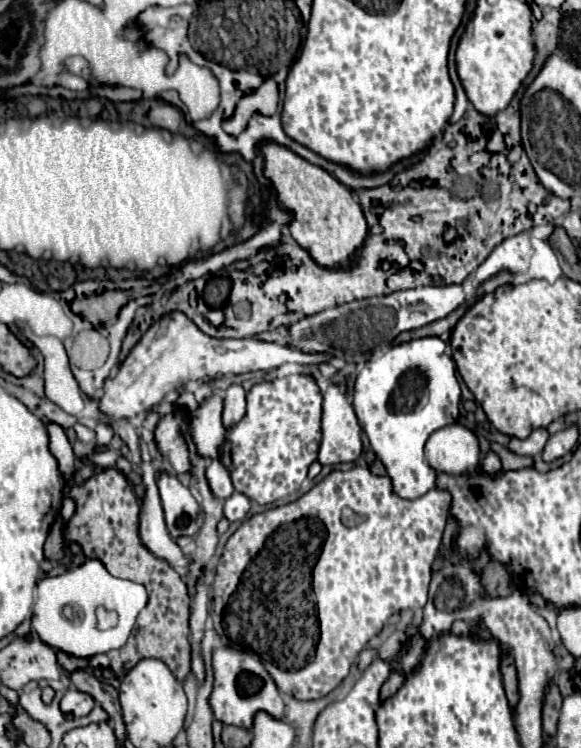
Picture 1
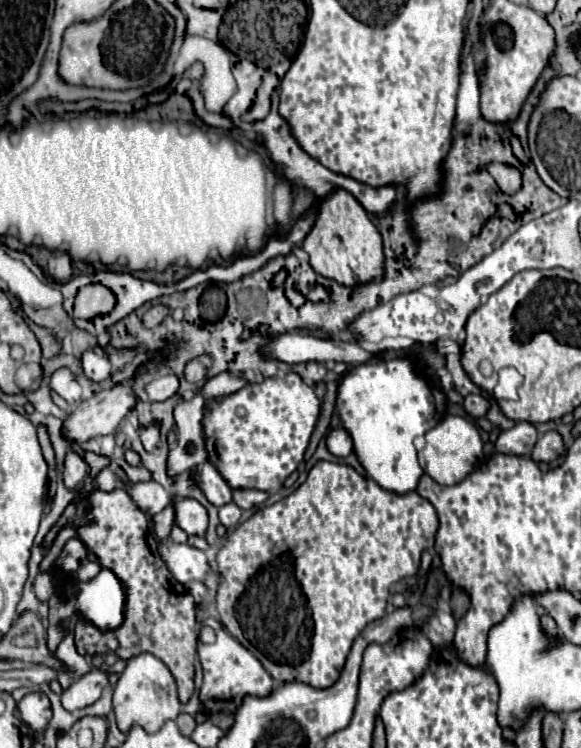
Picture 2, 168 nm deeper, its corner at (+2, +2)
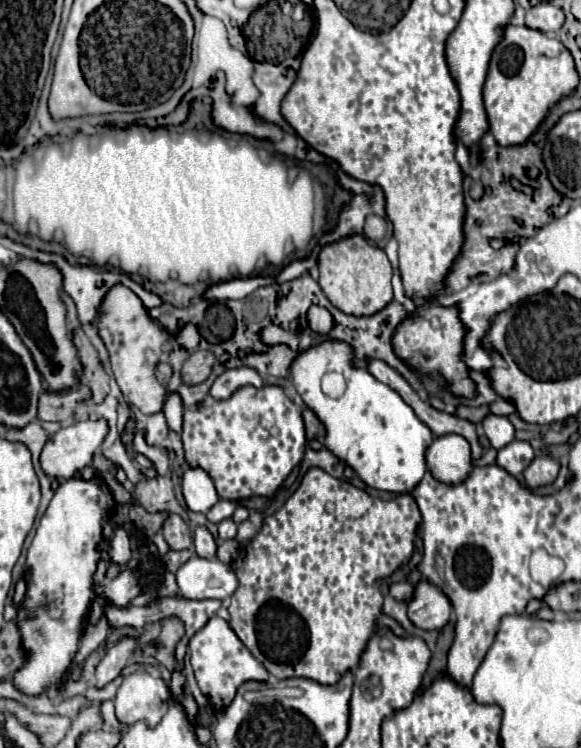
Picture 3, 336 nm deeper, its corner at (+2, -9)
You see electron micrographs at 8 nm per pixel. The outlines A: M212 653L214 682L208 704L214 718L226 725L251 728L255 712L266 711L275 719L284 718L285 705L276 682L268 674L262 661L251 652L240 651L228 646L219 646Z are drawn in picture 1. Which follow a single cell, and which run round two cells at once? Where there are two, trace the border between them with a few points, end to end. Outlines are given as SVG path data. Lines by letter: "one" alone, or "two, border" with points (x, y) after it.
A: one

